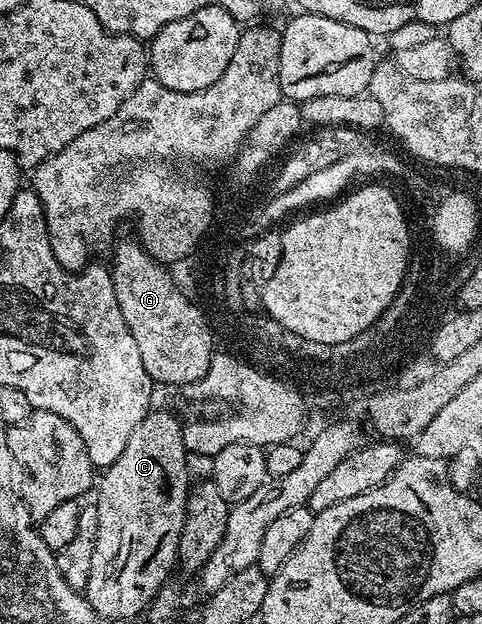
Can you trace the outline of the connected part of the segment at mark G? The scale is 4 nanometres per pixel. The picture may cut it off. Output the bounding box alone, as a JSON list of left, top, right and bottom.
[112,239,212,385]

